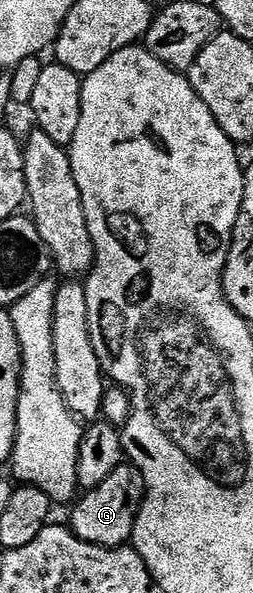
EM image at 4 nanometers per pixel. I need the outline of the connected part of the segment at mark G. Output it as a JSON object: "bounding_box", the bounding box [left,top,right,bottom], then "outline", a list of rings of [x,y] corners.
{"bounding_box":[71,463,145,546],"outline":[[[122,463],[111,471],[111,475],[107,475],[107,479],[103,479],[103,483],[99,483],[99,487],[88,490],[84,496],[72,506],[71,528],[75,536],[96,545],[124,546],[132,538],[137,512],[145,499],[145,481],[139,470],[134,469],[132,464]]]}

